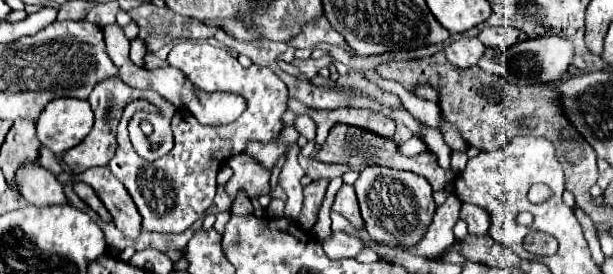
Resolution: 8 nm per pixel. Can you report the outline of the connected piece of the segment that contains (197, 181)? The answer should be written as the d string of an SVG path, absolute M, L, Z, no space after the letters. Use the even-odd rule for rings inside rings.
M177 43L167 57L167 61L185 74L187 79L200 90L208 93L223 89L243 95L247 99L247 109L243 115L224 126L199 125L188 111L177 110L171 122L174 147L155 163L143 161L127 135L127 123L135 111L158 112L147 101L133 101L125 107L123 117L117 127L117 153L109 163L113 175L127 187L131 193L141 217L145 231L157 233L183 233L189 229L213 203L217 189L217 171L219 167L239 153L245 153L247 143L251 141L277 141L283 131L283 113L287 109L287 87L285 83L269 69L251 65L249 69L241 67L239 61L223 49L217 49L209 43ZM221 51L221 57L219 57Z

